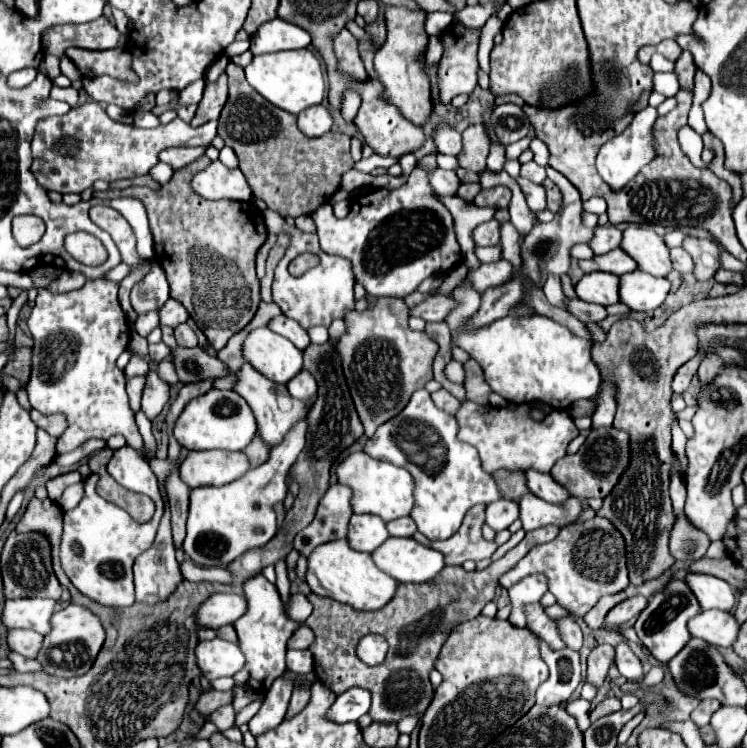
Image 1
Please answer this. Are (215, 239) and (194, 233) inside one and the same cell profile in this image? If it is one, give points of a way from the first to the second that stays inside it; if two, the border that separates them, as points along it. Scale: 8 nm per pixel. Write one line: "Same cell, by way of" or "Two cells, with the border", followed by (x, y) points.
Same cell, by way of (205, 237)

